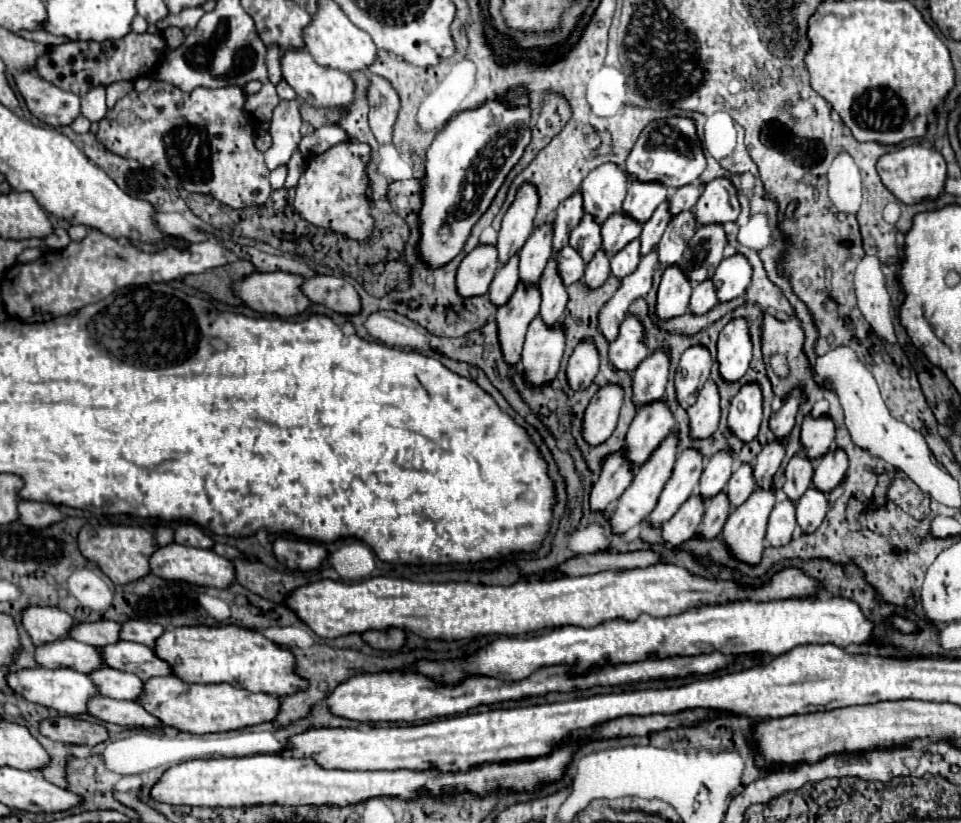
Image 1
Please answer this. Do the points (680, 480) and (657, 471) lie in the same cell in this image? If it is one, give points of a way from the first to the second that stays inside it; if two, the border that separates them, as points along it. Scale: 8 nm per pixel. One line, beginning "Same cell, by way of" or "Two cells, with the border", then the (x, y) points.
Two cells, with the border (647, 521), (648, 516), (658, 503), (658, 498), (666, 482), (668, 482), (672, 475), (678, 452)

